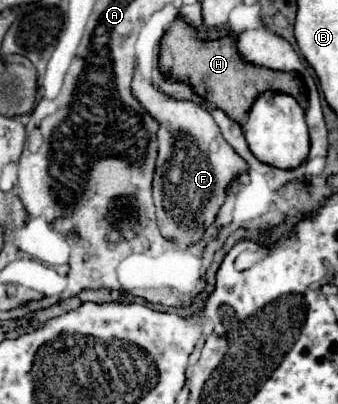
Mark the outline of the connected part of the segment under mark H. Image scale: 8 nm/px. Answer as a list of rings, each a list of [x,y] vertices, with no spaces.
[[[176,16],[172,26],[166,30],[162,38],[160,48],[160,68],[162,72],[168,72],[172,78],[192,84],[196,94],[206,98],[212,106],[224,110],[232,120],[244,122],[252,102],[258,98],[258,94],[266,90],[284,92],[298,100],[302,108],[308,106],[304,80],[296,72],[272,72],[270,68],[260,68],[254,64],[248,64],[242,60],[236,38],[224,36],[222,40],[200,40],[196,34],[196,28],[192,28],[182,16]]]

